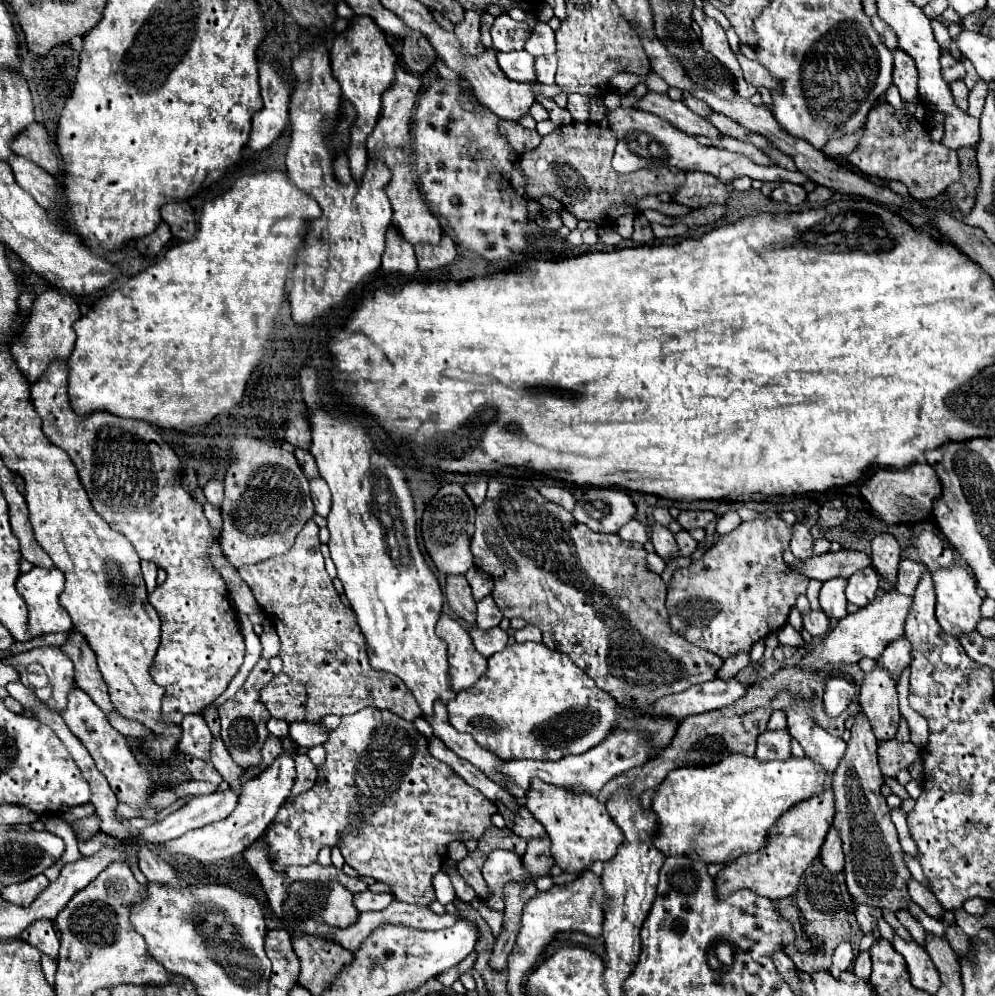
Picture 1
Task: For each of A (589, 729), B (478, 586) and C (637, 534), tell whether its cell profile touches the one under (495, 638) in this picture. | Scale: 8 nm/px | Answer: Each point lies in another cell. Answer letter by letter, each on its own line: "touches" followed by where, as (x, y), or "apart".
A: touches (497, 651)
B: apart
C: apart

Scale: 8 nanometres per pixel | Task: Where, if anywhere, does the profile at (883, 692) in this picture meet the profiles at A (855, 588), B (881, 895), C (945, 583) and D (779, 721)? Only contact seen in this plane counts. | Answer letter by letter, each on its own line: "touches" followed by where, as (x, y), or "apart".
A: apart
B: touches (871, 726)
C: apart
D: apart

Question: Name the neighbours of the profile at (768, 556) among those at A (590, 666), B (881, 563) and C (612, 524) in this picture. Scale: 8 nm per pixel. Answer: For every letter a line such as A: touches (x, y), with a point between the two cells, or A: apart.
A: touches (684, 637)
B: apart
C: apart

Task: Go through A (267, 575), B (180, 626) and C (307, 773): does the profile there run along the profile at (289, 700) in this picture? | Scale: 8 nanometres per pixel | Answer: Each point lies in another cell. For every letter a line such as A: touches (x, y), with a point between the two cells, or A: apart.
A: touches (305, 687)
B: apart
C: apart

